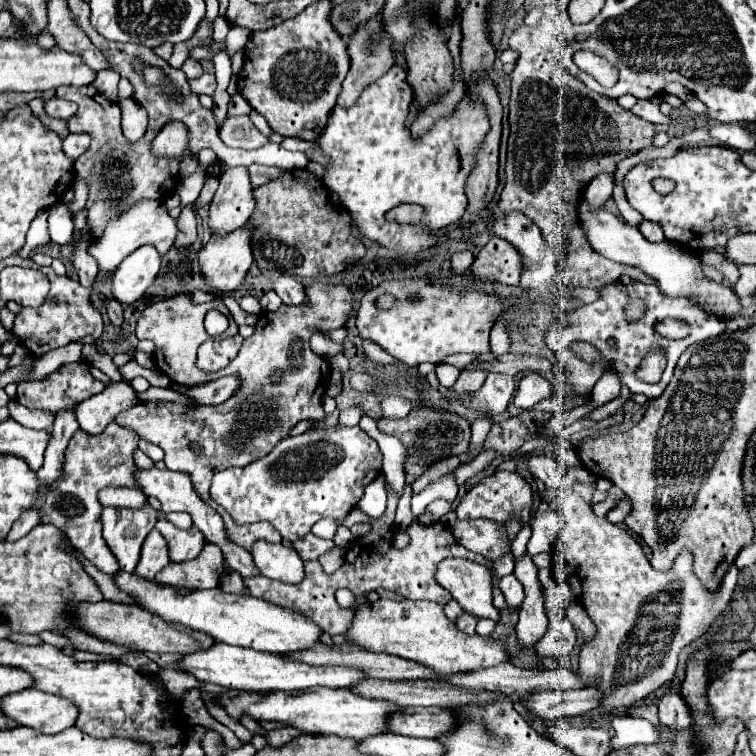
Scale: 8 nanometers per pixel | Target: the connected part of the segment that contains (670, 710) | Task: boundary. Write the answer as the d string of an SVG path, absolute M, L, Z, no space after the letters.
M669 692L659 700L659 722L677 730L685 730L691 726L691 708L679 692Z

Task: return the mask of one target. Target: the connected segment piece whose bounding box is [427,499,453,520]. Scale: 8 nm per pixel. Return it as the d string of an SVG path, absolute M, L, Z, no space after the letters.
M437 499L427 506L427 510L431 510L431 512L433 512L435 520L439 520L439 518L441 518L443 514L447 514L451 508L453 508L453 504L443 499Z

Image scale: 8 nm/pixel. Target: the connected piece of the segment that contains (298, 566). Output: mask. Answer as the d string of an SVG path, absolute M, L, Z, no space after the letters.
M255 542L251 554L257 568L267 578L285 584L299 584L303 580L303 560L299 560L299 554L291 546Z

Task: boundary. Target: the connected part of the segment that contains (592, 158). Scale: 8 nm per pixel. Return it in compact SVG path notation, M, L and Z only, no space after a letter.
M567 6L567 10L561 10L560 8L560 14L557 17L553 16L553 18L549 18L549 16L546 16L545 18L543 18L541 22L539 23L539 25L536 27L525 26L525 24L521 24L521 26L517 26L517 28L515 28L515 32L513 32L513 34L511 34L511 38L509 38L509 48L511 48L511 50L515 50L515 52L519 52L519 58L517 58L517 62L515 62L515 68L513 68L513 72L511 72L511 102L509 102L509 128L511 128L511 136L509 136L509 146L507 146L507 164L505 164L505 188L503 188L503 192L501 192L501 196L499 196L499 210L501 210L501 212L511 212L511 210L519 210L519 212L523 212L525 216L529 216L529 218L531 218L531 220L533 220L533 222L535 222L535 224L539 226L539 230L541 230L541 234L543 234L543 238L547 240L547 244L549 244L549 246L557 246L557 240L559 240L559 236L561 236L561 234L567 234L567 236L571 238L571 248L567 250L567 256L565 256L565 258L567 258L567 270L565 270L565 272L569 272L569 276L571 276L571 280L563 280L563 284L565 284L565 286L575 286L575 288L577 288L577 286L583 286L583 288L603 288L603 286L607 286L607 284L613 284L613 282L617 282L617 280L619 280L619 278L621 278L623 274L627 274L627 276L629 276L631 280L635 280L635 282L643 282L643 284L653 284L653 280L651 280L649 276L645 276L645 274L643 274L641 270L637 270L637 268L629 268L629 266L623 266L623 264L617 264L617 262L611 262L611 260L607 260L607 258L603 258L601 254L595 254L595 250L591 250L591 244L587 242L587 234L585 234L585 230L583 230L583 228L579 226L579 222L577 222L577 218L579 218L579 212L577 212L577 208L579 208L579 198L581 198L581 192L583 192L583 188L585 188L585 186L587 186L587 184L589 184L589 182L591 182L593 178L597 178L599 174L611 174L611 176L615 176L615 170L617 170L617 164L619 164L619 162L621 162L623 158L627 158L627 156L633 156L633 154L637 154L637 152L639 152L641 148L645 148L645 146L651 146L651 144L653 144L653 138L655 138L655 134L657 134L657 132L655 132L655 124L651 124L651 122L647 122L647 120L643 120L643 118L639 118L639 116L637 116L637 114L633 114L631 110L625 110L625 108L621 108L621 106L619 106L619 104L617 104L617 102L615 102L613 98L607 98L607 96L601 96L601 94L595 94L593 90L589 90L587 86L583 86L583 82L581 82L579 78L575 78L575 76L571 76L571 74L569 74L569 72L567 72L567 70L563 68L563 52L565 52L565 48L567 48L567 44L571 44L571 42L578 42L575 39L575 35L577 33L589 34L589 32L575 32L575 26L581 26L581 25L575 25L570 21L570 18L568 15L568 6Z

